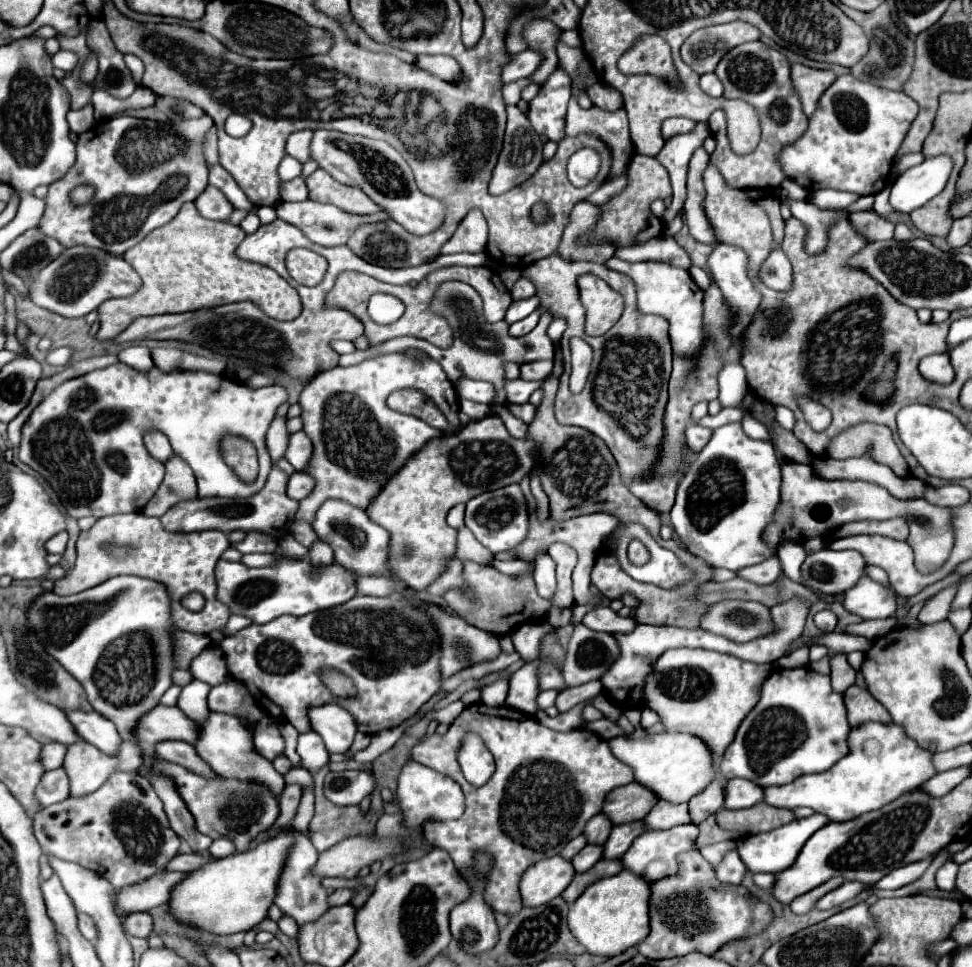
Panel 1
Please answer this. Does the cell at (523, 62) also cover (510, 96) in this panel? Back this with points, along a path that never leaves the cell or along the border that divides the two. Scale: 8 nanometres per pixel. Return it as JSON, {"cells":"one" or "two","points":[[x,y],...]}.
{"cells":"two","points":[[504,85],[516,82],[517,80],[522,80],[523,78],[530,77]]}

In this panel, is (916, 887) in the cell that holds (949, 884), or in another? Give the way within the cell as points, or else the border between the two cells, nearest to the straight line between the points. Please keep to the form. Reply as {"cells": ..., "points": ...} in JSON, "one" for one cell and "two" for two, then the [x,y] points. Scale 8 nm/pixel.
{"cells":"two","points":[[938,889],[935,880],[937,870],[939,870],[939,868],[942,865],[944,865],[944,863],[948,861],[948,859],[951,858]]}

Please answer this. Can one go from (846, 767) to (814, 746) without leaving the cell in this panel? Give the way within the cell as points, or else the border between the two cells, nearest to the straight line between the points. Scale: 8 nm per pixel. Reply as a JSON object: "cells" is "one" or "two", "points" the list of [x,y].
{"cells":"two","points":[[764,789],[789,784],[789,782],[793,782],[799,776],[826,772],[829,768],[832,768],[843,756],[848,754],[847,740],[852,729]]}

